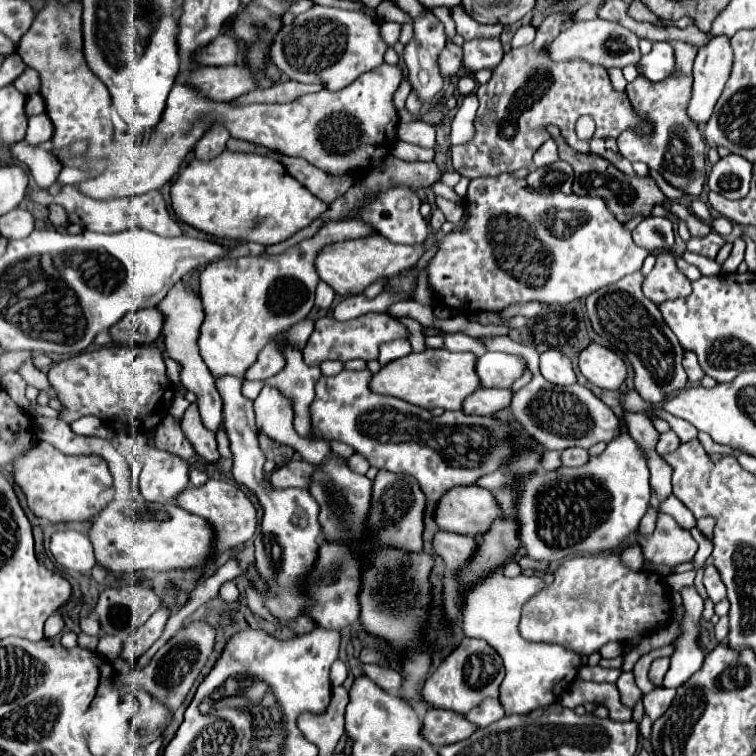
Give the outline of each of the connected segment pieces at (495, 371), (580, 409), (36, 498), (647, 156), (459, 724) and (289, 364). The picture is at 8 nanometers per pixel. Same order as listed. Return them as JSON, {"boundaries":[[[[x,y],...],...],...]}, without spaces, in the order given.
{"boundaries":[[[[485,352],[477,360],[477,374],[485,388],[511,388],[527,370],[525,358],[507,352]]],[[[515,342],[515,352],[527,358],[533,372],[533,380],[513,394],[511,414],[539,446],[547,450],[559,450],[559,452],[571,446],[589,448],[601,440],[609,442],[617,434],[619,418],[609,410],[609,406],[605,406],[597,396],[593,396],[589,388],[581,384],[573,384],[565,388],[553,386],[551,382],[541,378],[539,366],[537,366],[539,354],[533,348]]],[[[39,442],[33,450],[21,456],[21,460],[13,466],[13,478],[21,486],[21,490],[27,496],[29,508],[35,516],[47,518],[49,522],[83,522],[95,518],[111,500],[115,494],[113,488],[113,476],[109,472],[107,462],[101,456],[67,456],[61,450],[57,450],[53,444]]],[[[671,42],[675,50],[675,70],[661,82],[651,82],[645,76],[637,76],[627,84],[625,92],[633,100],[633,108],[651,122],[655,122],[653,138],[637,138],[637,134],[621,134],[617,146],[623,158],[629,162],[645,162],[649,168],[661,172],[661,176],[675,188],[689,196],[699,196],[705,184],[705,140],[697,122],[687,114],[689,98],[693,92],[693,58],[697,56],[697,46],[691,42]]],[[[439,708],[439,710],[429,710],[425,714],[423,730],[425,738],[429,738],[429,742],[433,742],[433,746],[439,748],[469,738],[477,730],[477,726],[457,712]]],[[[287,344],[283,352],[285,368],[267,380],[269,386],[275,386],[285,398],[293,400],[293,424],[299,436],[313,438],[313,424],[311,424],[311,402],[315,398],[315,384],[319,382],[321,368],[305,366],[301,350],[293,344]]]]}

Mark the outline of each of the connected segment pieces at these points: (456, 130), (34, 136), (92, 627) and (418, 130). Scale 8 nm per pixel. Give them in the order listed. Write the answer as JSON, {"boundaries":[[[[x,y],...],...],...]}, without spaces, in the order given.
{"boundaries":[[[[467,94],[453,118],[451,124],[451,144],[463,144],[473,136],[473,118],[479,108],[479,98],[473,94]]],[[[39,114],[39,116],[29,118],[29,128],[27,128],[25,140],[31,146],[37,146],[39,142],[51,140],[51,134],[53,134],[53,124],[49,122],[49,118],[45,114]]],[[[93,616],[81,620],[81,630],[83,630],[85,634],[89,634],[89,636],[99,636],[99,634],[101,634],[101,626],[99,626],[97,618],[93,618]]],[[[409,122],[397,124],[397,138],[403,142],[411,142],[423,148],[433,148],[435,146],[435,130],[433,126],[425,122]]]]}

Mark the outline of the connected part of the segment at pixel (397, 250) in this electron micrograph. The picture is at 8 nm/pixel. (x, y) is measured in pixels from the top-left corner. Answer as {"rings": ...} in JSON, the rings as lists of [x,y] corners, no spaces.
{"rings":[[[439,208],[433,210],[429,226],[431,226],[431,236],[417,246],[403,246],[403,244],[393,244],[387,238],[381,238],[381,234],[373,234],[367,238],[357,238],[357,240],[343,240],[343,242],[335,242],[325,246],[325,250],[321,250],[321,254],[317,256],[317,274],[321,280],[325,280],[329,286],[333,286],[333,290],[339,296],[353,296],[353,294],[361,294],[369,284],[383,280],[383,278],[393,278],[409,268],[413,268],[419,258],[433,246],[435,242],[435,234],[441,230],[441,224],[445,222],[445,216],[441,214]]]}

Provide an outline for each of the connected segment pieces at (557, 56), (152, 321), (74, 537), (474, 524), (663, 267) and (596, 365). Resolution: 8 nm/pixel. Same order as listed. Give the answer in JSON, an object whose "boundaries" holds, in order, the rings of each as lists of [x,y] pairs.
{"boundaries":[[[[601,18],[577,22],[567,30],[561,30],[561,34],[547,46],[547,54],[553,62],[583,60],[587,64],[599,64],[605,68],[623,68],[631,62],[639,62],[641,58],[639,38],[631,30],[625,30],[621,24],[607,22]]],[[[145,308],[121,318],[121,322],[109,328],[109,334],[119,344],[143,346],[155,342],[161,336],[163,324],[165,316],[159,312],[159,308]]],[[[77,530],[55,532],[51,536],[51,554],[57,564],[81,574],[87,574],[97,564],[89,536]]],[[[477,484],[455,486],[441,498],[435,512],[435,522],[441,530],[473,538],[487,534],[497,518],[503,518],[503,512],[493,492]]],[[[661,252],[657,256],[655,268],[643,282],[643,294],[655,304],[687,296],[691,292],[691,280],[677,268],[675,256],[671,252]]],[[[589,344],[579,354],[579,370],[591,384],[603,390],[619,390],[619,386],[627,380],[625,360],[601,344]]]]}

